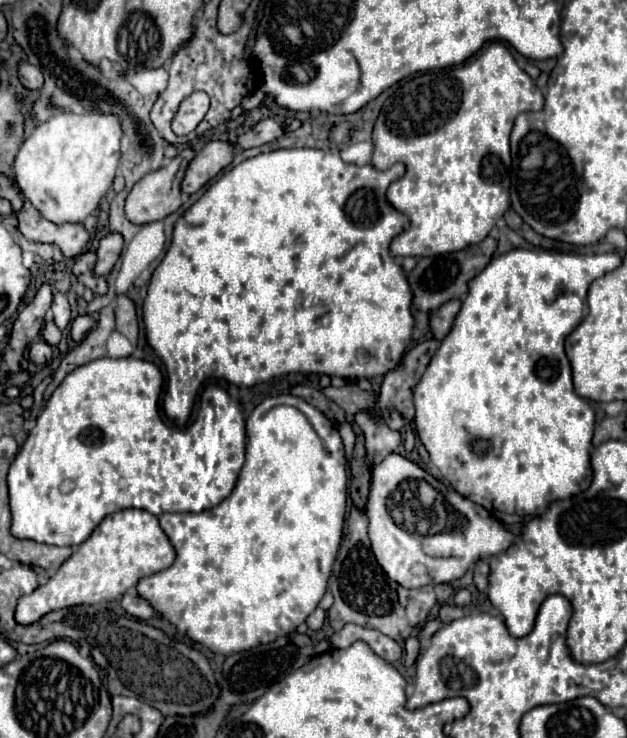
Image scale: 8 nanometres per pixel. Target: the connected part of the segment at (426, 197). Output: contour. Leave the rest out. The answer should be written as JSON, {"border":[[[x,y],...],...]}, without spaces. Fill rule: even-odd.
{"border":[[[490,42],[476,58],[468,60],[466,64],[460,64],[460,66],[452,66],[452,68],[440,68],[440,70],[430,70],[430,72],[422,72],[422,74],[416,74],[402,80],[394,92],[386,98],[382,110],[380,110],[380,116],[374,124],[374,156],[372,156],[372,166],[376,170],[388,170],[392,164],[396,162],[404,162],[406,164],[406,174],[392,182],[390,188],[388,188],[388,200],[390,204],[406,214],[410,218],[410,230],[406,230],[404,234],[396,236],[390,244],[390,252],[392,256],[438,256],[438,254],[446,254],[446,252],[456,252],[456,250],[462,250],[470,244],[478,244],[482,242],[488,232],[496,226],[498,218],[508,210],[510,206],[510,194],[508,194],[508,188],[510,188],[510,178],[508,178],[508,170],[510,170],[510,132],[512,132],[512,126],[514,126],[514,120],[520,112],[538,112],[540,108],[544,107],[544,96],[542,94],[536,94],[536,82],[522,70],[518,68],[516,60],[512,58],[510,50],[502,44],[502,42]]]}

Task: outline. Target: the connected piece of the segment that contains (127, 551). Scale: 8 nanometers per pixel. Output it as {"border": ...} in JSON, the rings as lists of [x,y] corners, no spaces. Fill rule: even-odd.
{"border":[[[136,508],[114,512],[100,522],[92,536],[80,544],[78,552],[74,552],[44,586],[38,586],[32,594],[18,600],[16,622],[34,624],[50,610],[120,600],[140,578],[170,568],[174,560],[176,550],[160,528],[158,516]]]}

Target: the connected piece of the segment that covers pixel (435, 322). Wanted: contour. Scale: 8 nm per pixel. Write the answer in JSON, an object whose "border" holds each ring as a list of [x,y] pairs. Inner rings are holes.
{"border":[[[450,300],[444,306],[440,306],[438,312],[432,314],[430,326],[432,326],[432,332],[434,332],[436,340],[442,340],[444,336],[448,336],[448,332],[452,330],[452,324],[454,324],[454,318],[456,318],[458,310],[460,310],[460,300]]]}

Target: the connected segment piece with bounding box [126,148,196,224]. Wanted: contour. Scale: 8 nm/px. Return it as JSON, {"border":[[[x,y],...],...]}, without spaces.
{"border":[[[184,148],[174,160],[170,160],[168,166],[160,168],[160,172],[152,172],[152,176],[144,176],[142,180],[138,180],[126,198],[128,220],[134,224],[148,224],[148,222],[164,220],[168,214],[176,212],[182,206],[182,188],[180,186],[182,186],[186,168],[194,156],[196,156],[196,150]]]}

